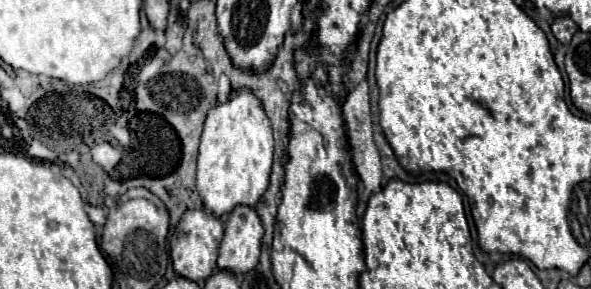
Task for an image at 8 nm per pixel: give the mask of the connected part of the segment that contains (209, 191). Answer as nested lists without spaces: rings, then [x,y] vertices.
[[[242,89],[240,93],[230,95],[226,103],[216,103],[204,123],[196,171],[196,187],[204,209],[222,221],[238,205],[256,209],[270,185],[272,157],[274,139],[270,119],[266,117],[262,103],[250,91]]]

